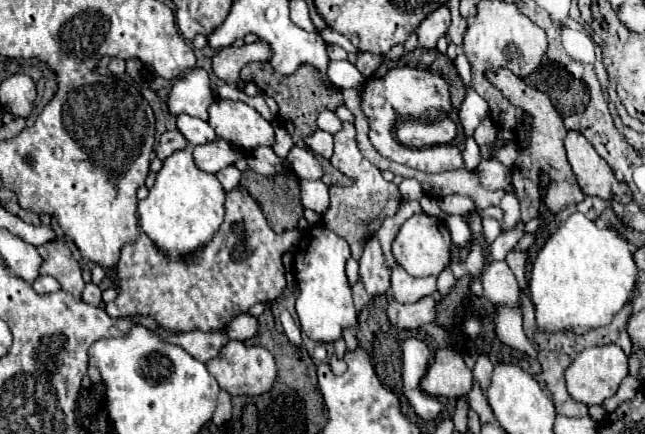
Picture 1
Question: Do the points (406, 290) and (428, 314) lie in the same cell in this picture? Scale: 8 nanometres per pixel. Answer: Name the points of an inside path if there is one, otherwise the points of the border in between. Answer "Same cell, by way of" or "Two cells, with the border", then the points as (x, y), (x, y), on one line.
Two cells, with the border (390, 297), (392, 299), (397, 300), (397, 302), (400, 302), (401, 304), (414, 304), (415, 302), (421, 300), (421, 298), (433, 296)

